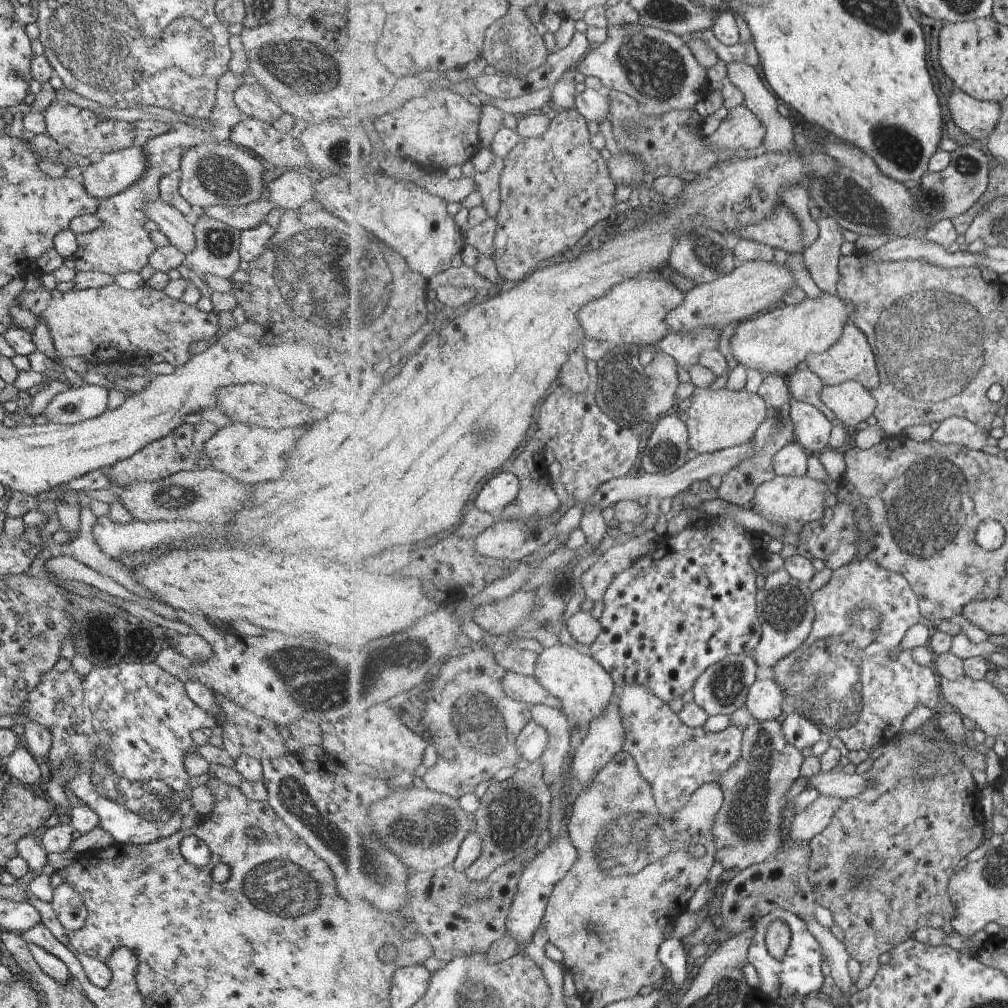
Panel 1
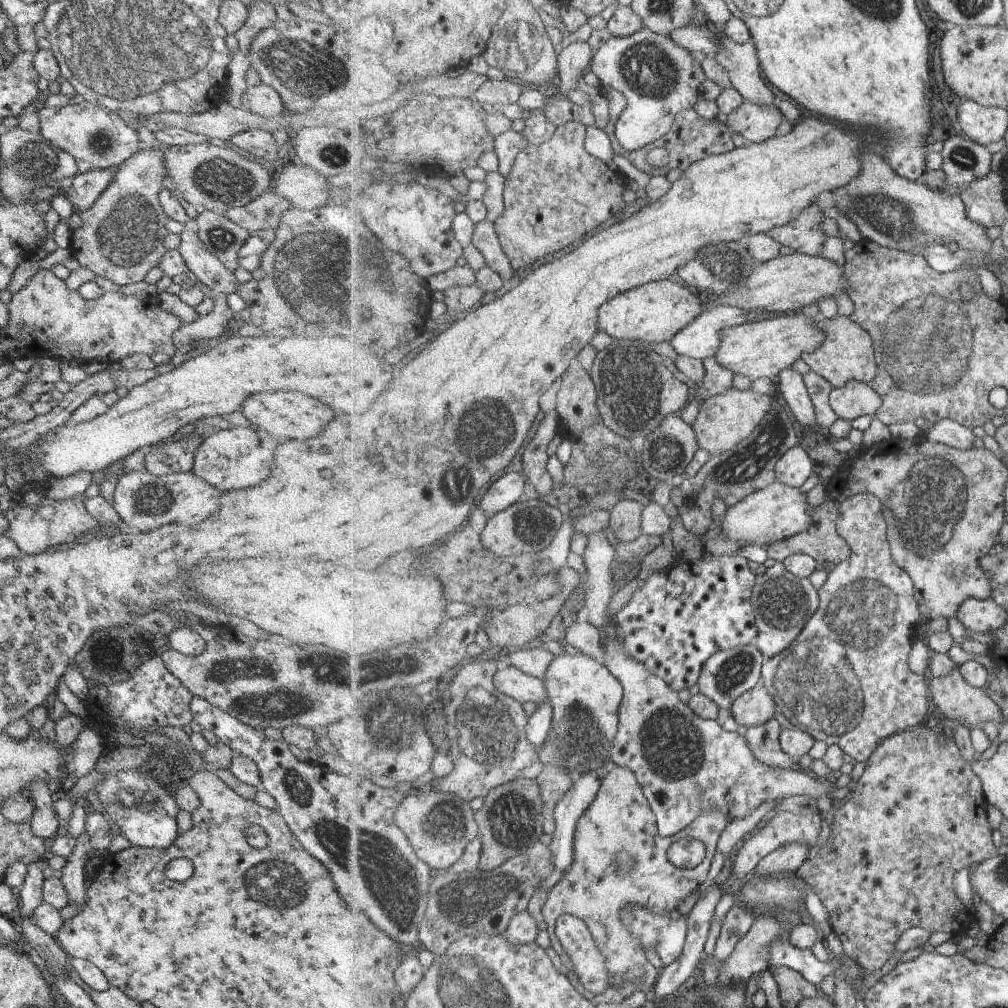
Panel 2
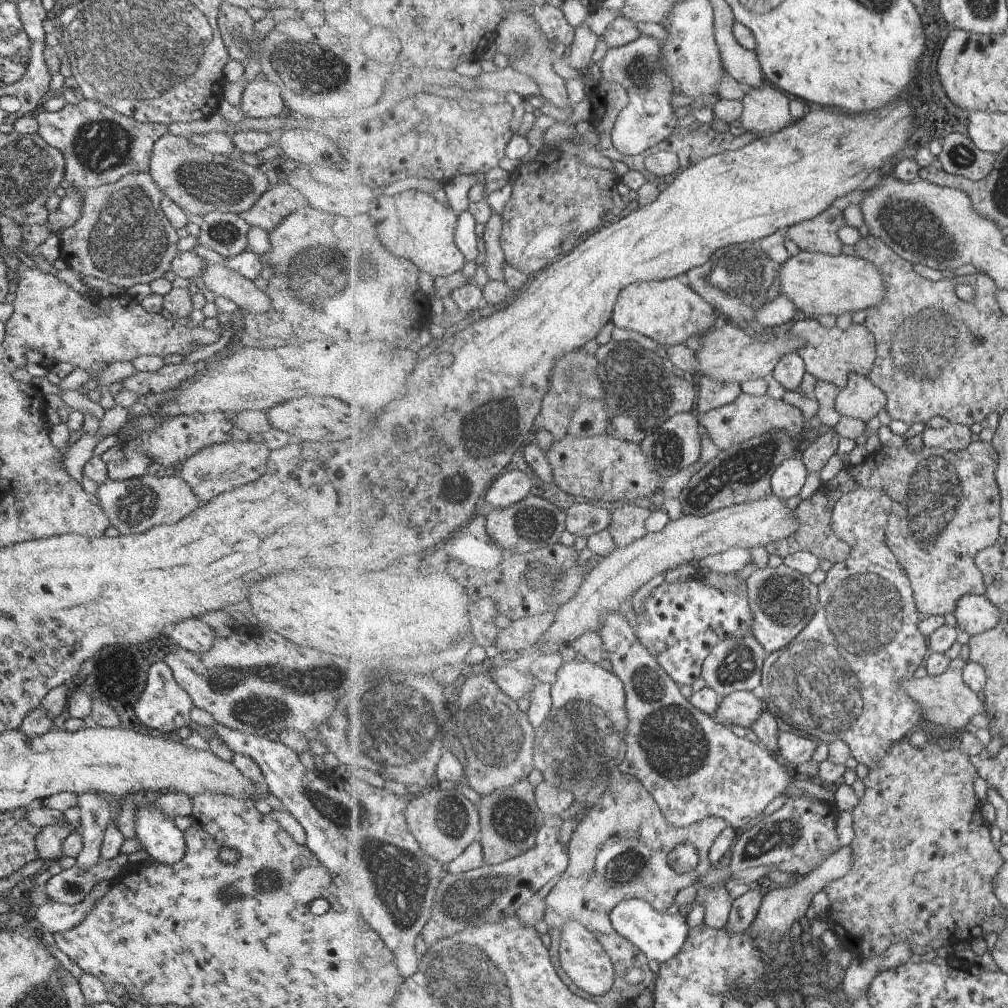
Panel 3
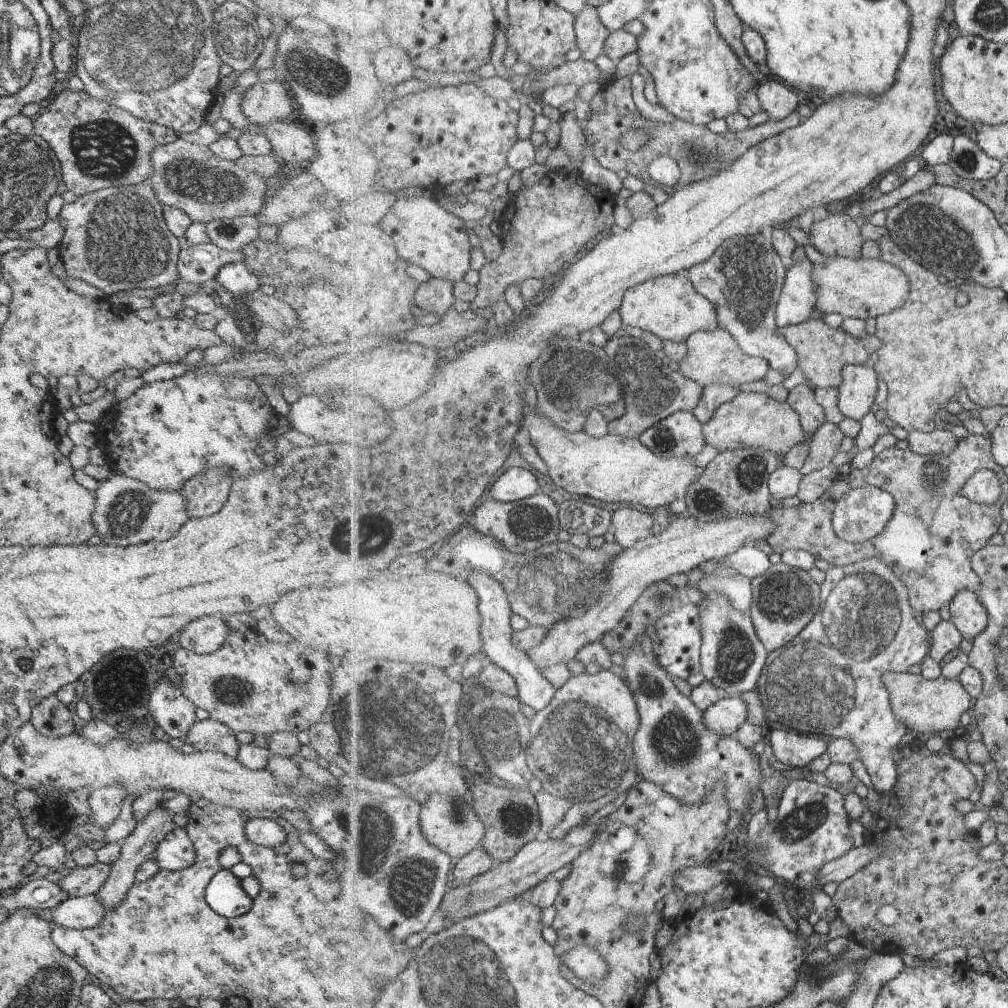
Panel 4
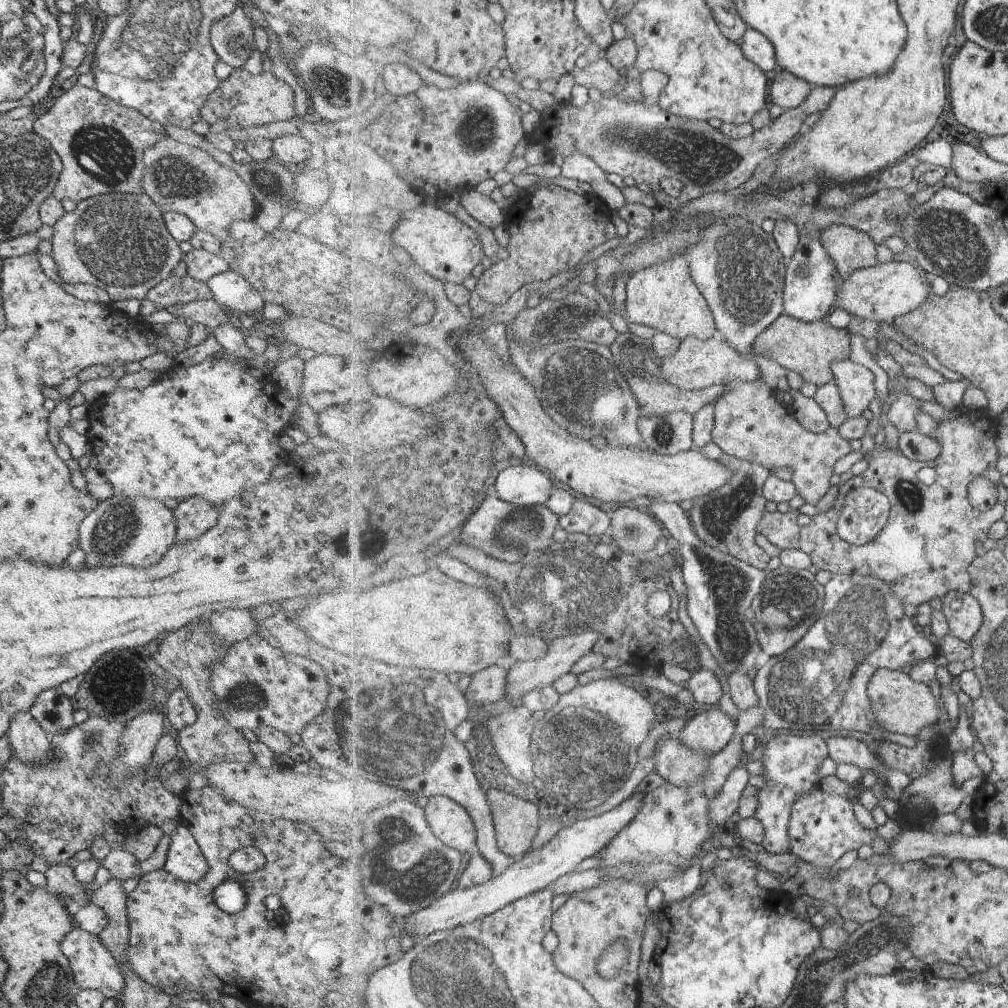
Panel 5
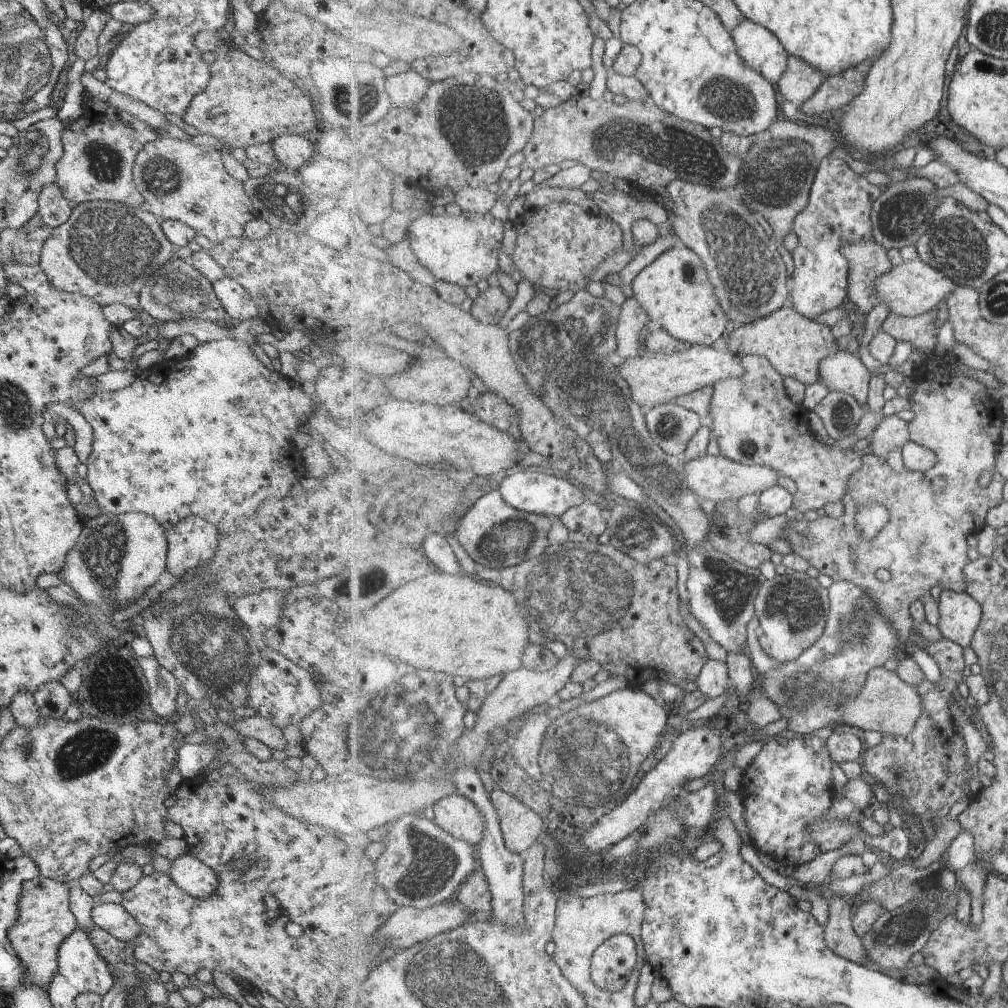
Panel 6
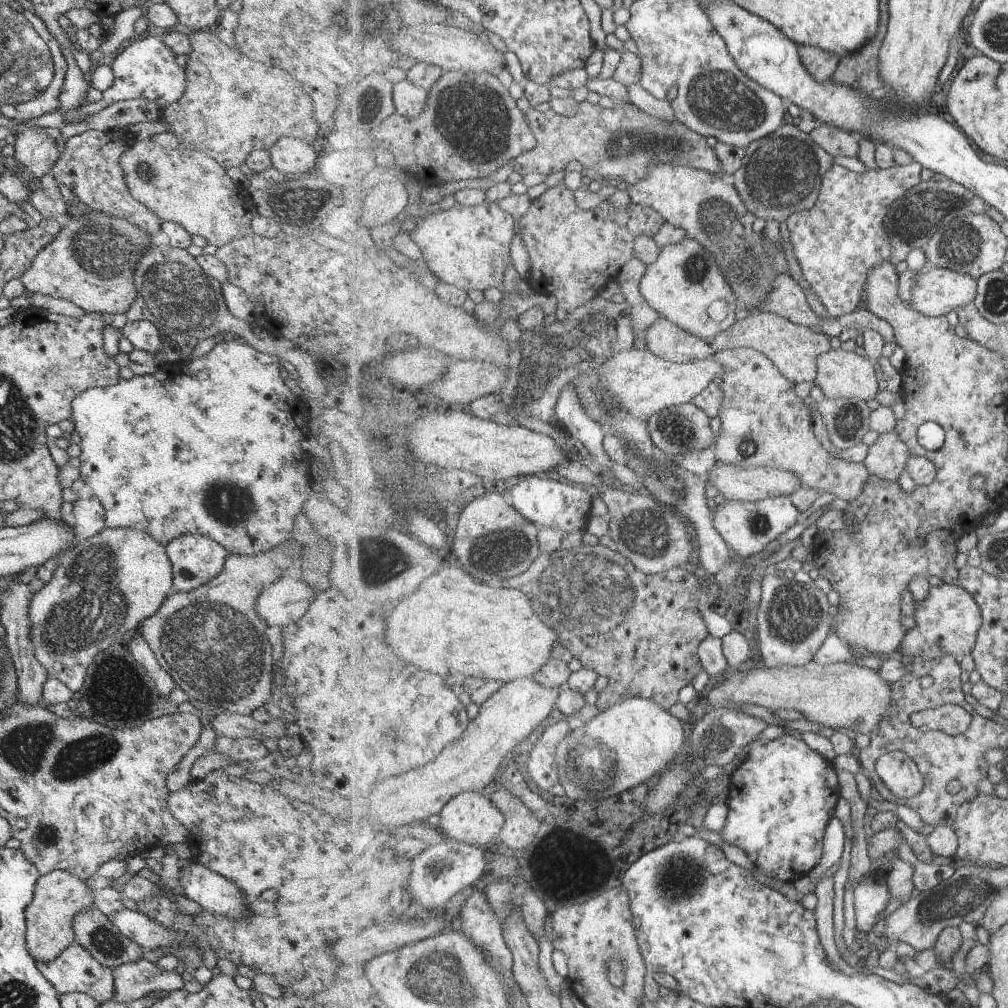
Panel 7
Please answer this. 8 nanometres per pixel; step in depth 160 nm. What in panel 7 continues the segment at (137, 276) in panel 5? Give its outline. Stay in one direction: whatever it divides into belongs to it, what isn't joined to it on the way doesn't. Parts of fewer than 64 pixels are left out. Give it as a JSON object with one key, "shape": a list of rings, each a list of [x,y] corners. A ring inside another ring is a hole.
{"shape":[[[89,212],[80,217],[71,217],[69,224],[61,227],[54,239],[51,239],[31,261],[30,267],[18,278],[25,288],[23,295],[43,294],[51,298],[61,298],[73,302],[86,313],[123,314],[135,302],[137,297],[132,281],[132,272],[150,238],[135,225],[125,219],[109,217],[99,212]]]}

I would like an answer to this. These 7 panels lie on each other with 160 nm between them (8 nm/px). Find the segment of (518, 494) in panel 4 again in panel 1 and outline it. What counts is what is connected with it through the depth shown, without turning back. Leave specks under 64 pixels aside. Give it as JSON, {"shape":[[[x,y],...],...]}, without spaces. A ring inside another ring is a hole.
{"shape":[[[500,472],[483,486],[481,494],[474,499],[472,506],[497,515],[507,508],[519,492],[519,478],[510,472]]]}

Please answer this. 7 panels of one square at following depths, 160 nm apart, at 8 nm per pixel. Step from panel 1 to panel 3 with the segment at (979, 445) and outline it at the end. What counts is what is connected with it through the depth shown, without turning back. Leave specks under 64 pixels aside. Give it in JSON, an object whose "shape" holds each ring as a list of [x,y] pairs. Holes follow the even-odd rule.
{"shape":[[[950,423],[938,429],[926,427],[922,432],[922,440],[929,448],[943,448],[947,451],[960,451],[972,443],[971,430],[961,423]]]}

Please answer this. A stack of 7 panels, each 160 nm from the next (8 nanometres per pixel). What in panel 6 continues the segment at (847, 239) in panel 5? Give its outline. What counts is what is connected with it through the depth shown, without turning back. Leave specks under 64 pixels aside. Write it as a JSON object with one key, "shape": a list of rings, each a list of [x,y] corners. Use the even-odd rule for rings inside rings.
{"shape":[[[877,240],[848,243],[842,247],[850,260],[848,298],[861,312],[868,315],[877,306],[876,282],[895,267],[889,261],[887,249]]]}

